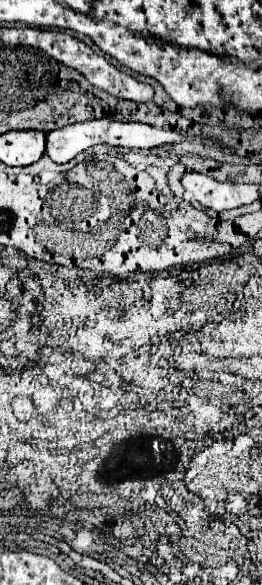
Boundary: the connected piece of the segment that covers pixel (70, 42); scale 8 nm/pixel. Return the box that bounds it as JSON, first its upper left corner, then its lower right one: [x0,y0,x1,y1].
[32,28,152,102]

